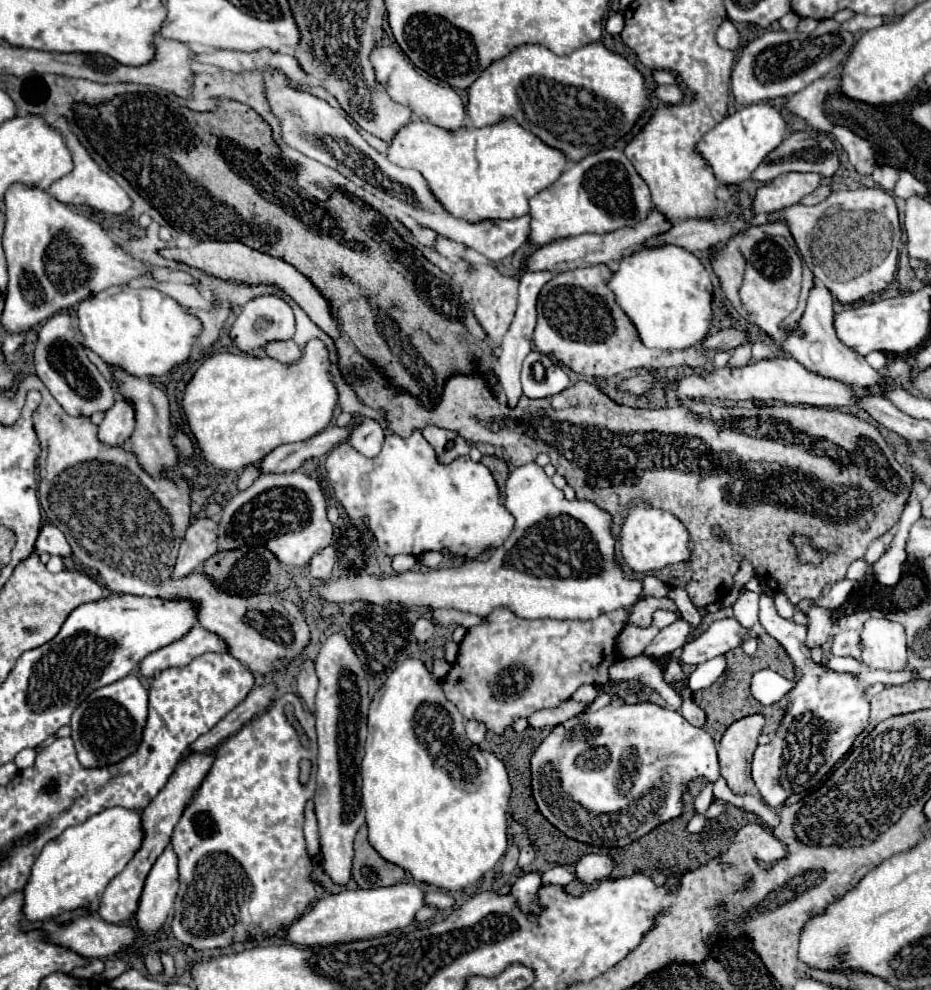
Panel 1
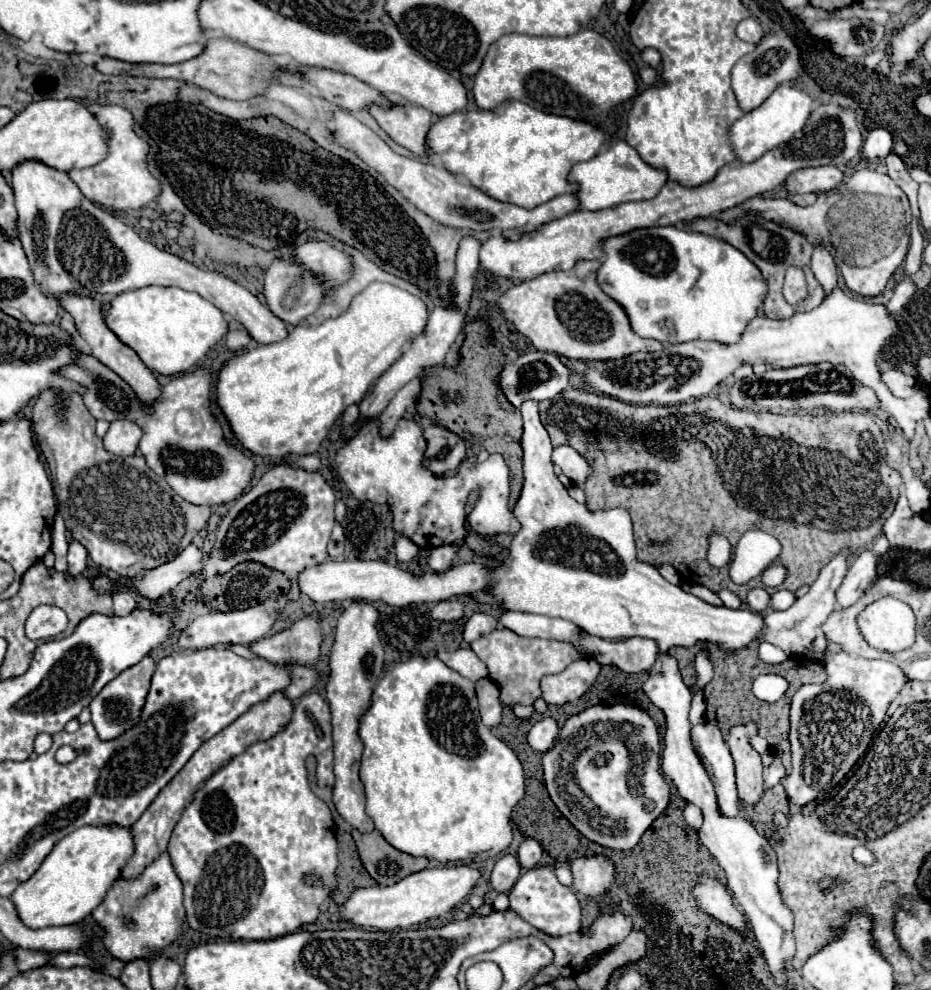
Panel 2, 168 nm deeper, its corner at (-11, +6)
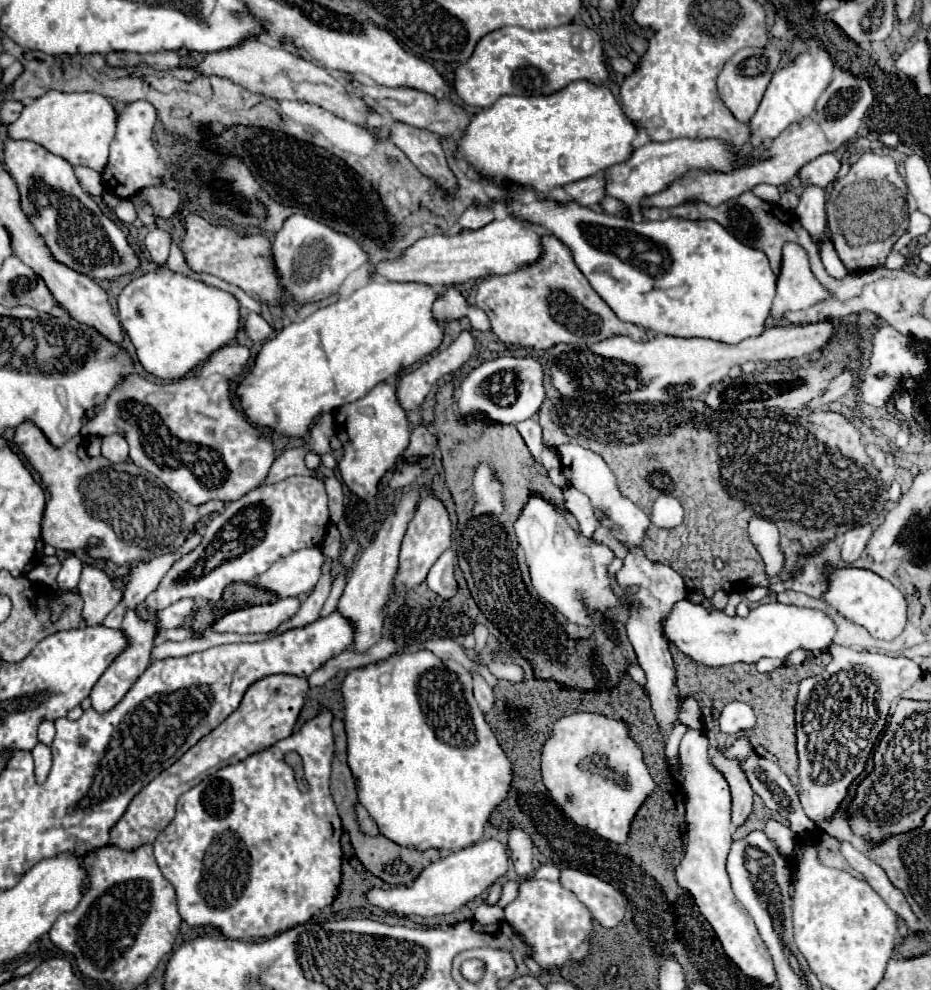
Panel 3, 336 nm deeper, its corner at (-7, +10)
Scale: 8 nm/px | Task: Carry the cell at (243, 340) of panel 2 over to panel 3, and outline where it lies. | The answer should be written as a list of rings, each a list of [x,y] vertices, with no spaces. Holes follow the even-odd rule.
[[[229,342],[227,346],[223,346],[223,348],[219,348],[217,352],[213,352],[205,362],[203,362],[203,366],[201,366],[201,370],[197,372],[197,374],[189,374],[189,376],[185,376],[185,378],[181,378],[181,380],[173,380],[173,382],[169,382],[169,384],[153,384],[153,382],[149,382],[149,380],[145,380],[145,378],[141,378],[141,376],[137,376],[137,374],[123,374],[123,380],[117,384],[117,388],[111,392],[111,396],[109,396],[109,400],[105,400],[103,404],[97,404],[95,406],[95,416],[89,420],[89,424],[85,424],[83,426],[83,430],[81,430],[81,434],[87,438],[87,436],[107,436],[107,434],[115,434],[115,432],[119,432],[119,434],[123,434],[125,438],[127,438],[127,442],[129,442],[129,456],[131,456],[131,460],[139,466],[139,468],[145,468],[147,472],[151,472],[153,476],[157,476],[161,482],[165,482],[173,492],[177,492],[183,500],[187,500],[187,502],[191,502],[191,504],[203,504],[203,502],[209,502],[209,500],[215,500],[215,498],[219,498],[219,500],[223,500],[223,502],[233,502],[233,500],[239,500],[243,494],[247,494],[249,490],[253,490],[253,488],[257,488],[263,480],[265,480],[265,476],[267,476],[267,472],[269,472],[269,468],[271,468],[271,464],[273,464],[273,460],[275,460],[275,450],[273,450],[273,444],[263,436],[263,432],[259,430],[259,428],[255,428],[237,408],[233,408],[233,404],[231,404],[231,380],[235,380],[239,374],[241,374],[241,368],[243,368],[243,364],[247,364],[247,360],[249,360],[249,348],[247,346],[241,346],[241,344],[237,344],[237,342]]]

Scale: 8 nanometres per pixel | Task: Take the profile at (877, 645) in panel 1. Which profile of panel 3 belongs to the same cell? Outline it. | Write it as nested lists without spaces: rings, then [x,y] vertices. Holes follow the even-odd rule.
[[[841,568],[831,570],[831,586],[825,594],[825,602],[835,608],[841,616],[863,626],[877,640],[895,640],[907,622],[907,602],[905,596],[887,580],[879,578],[869,570]]]

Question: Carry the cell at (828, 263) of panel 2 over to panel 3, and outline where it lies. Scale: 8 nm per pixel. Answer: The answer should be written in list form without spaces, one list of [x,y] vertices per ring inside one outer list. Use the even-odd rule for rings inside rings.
[[[805,186],[801,202],[795,210],[801,226],[811,234],[817,250],[819,240],[827,234],[827,218],[825,218],[825,190],[819,186]]]

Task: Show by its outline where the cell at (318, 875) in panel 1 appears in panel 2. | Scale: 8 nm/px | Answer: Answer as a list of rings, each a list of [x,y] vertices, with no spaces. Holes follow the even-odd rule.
[[[337,832],[337,842],[339,842],[339,862],[341,864],[337,870],[339,888],[333,894],[333,900],[337,906],[343,906],[357,888],[373,886],[377,882],[363,868],[357,848],[355,848],[355,842],[351,838],[351,832]]]

